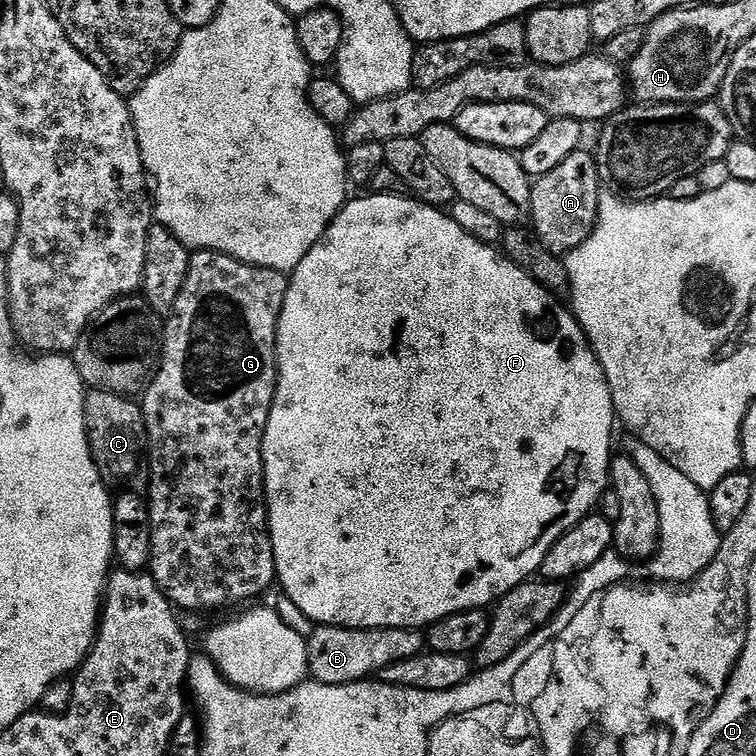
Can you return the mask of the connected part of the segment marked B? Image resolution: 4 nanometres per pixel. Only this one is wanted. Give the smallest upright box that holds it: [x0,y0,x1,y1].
[307,624,426,684]

